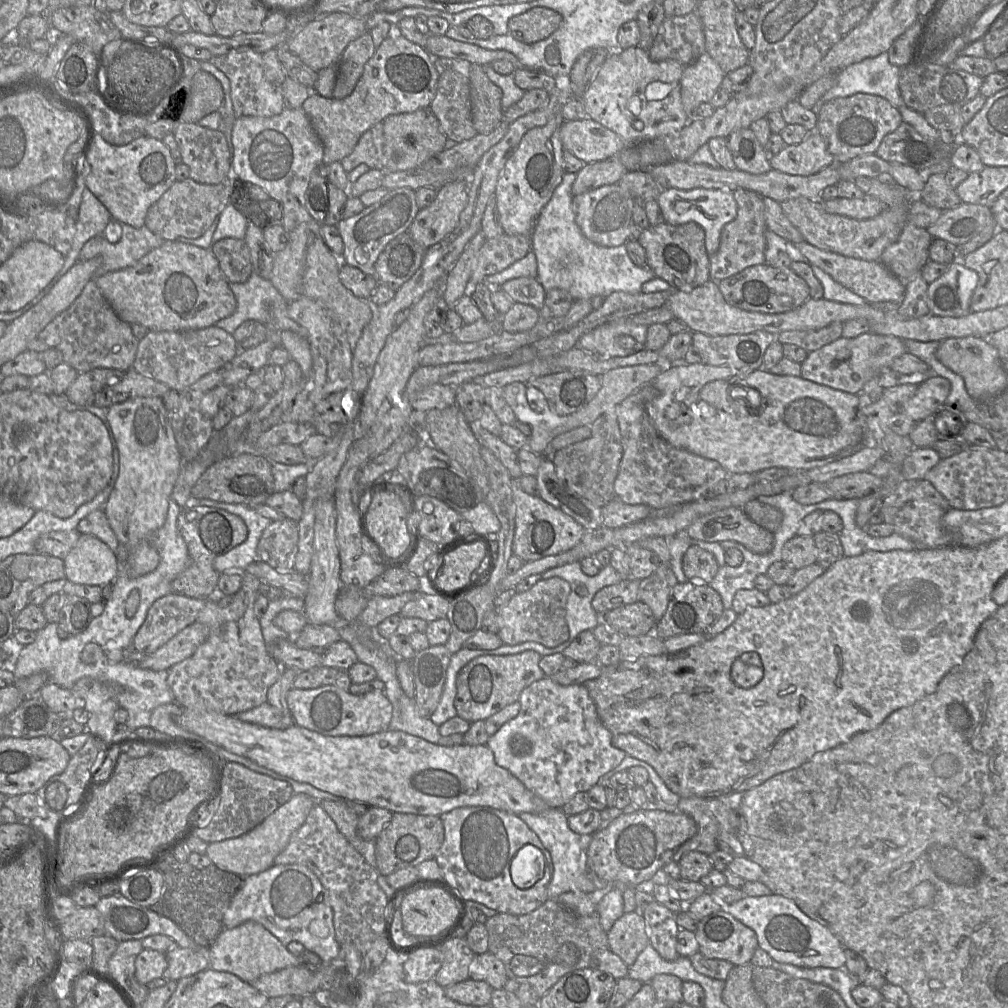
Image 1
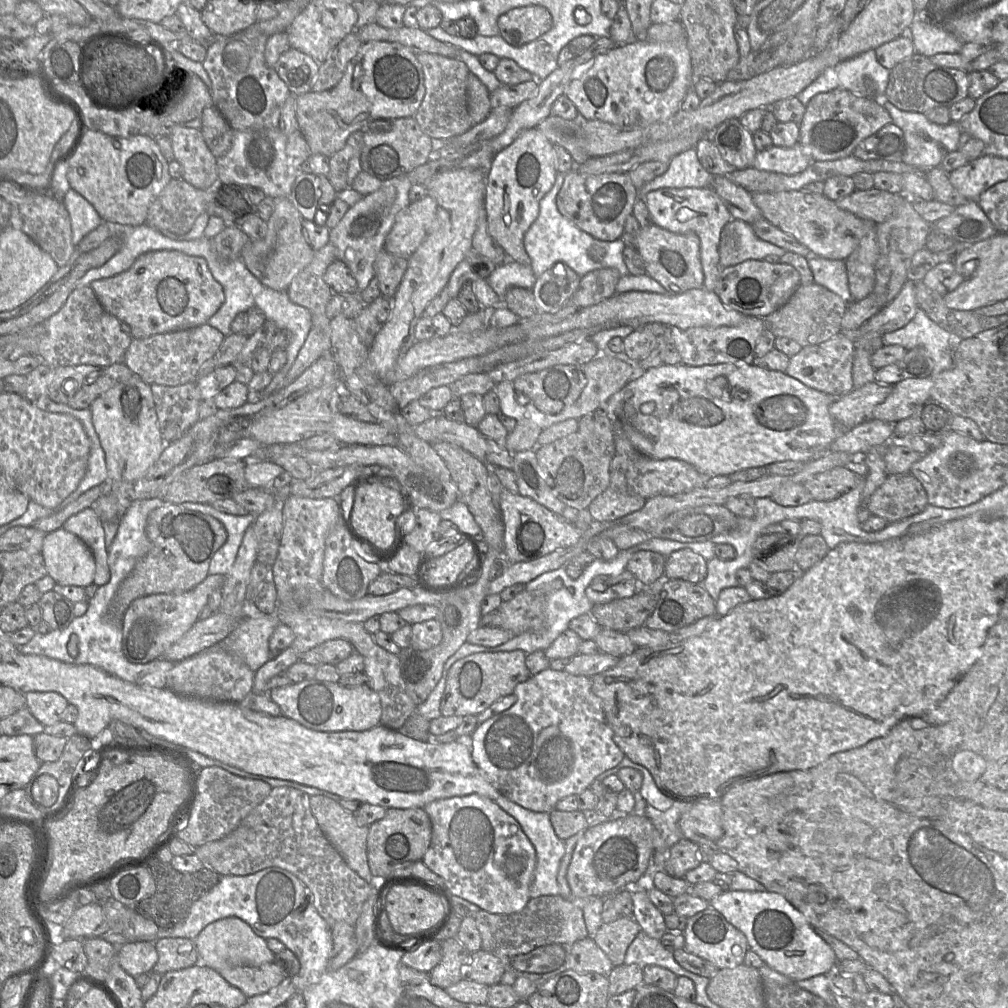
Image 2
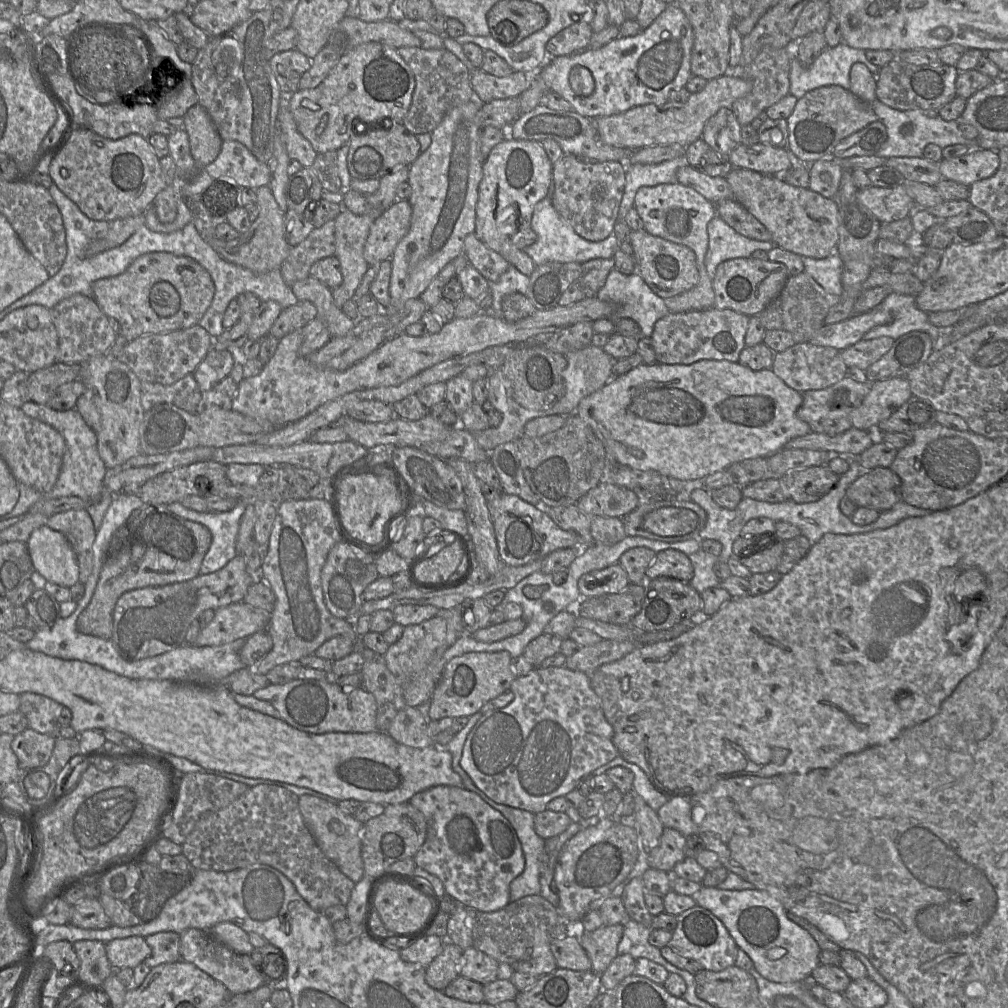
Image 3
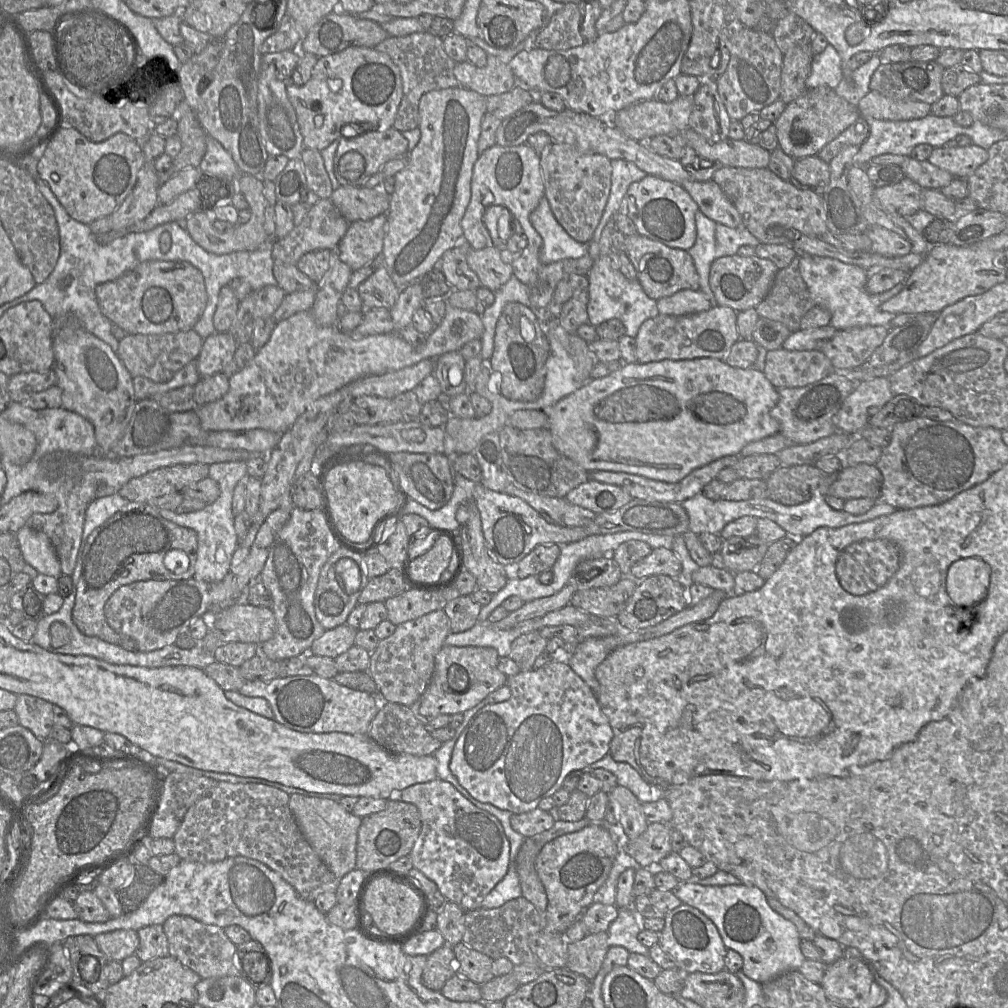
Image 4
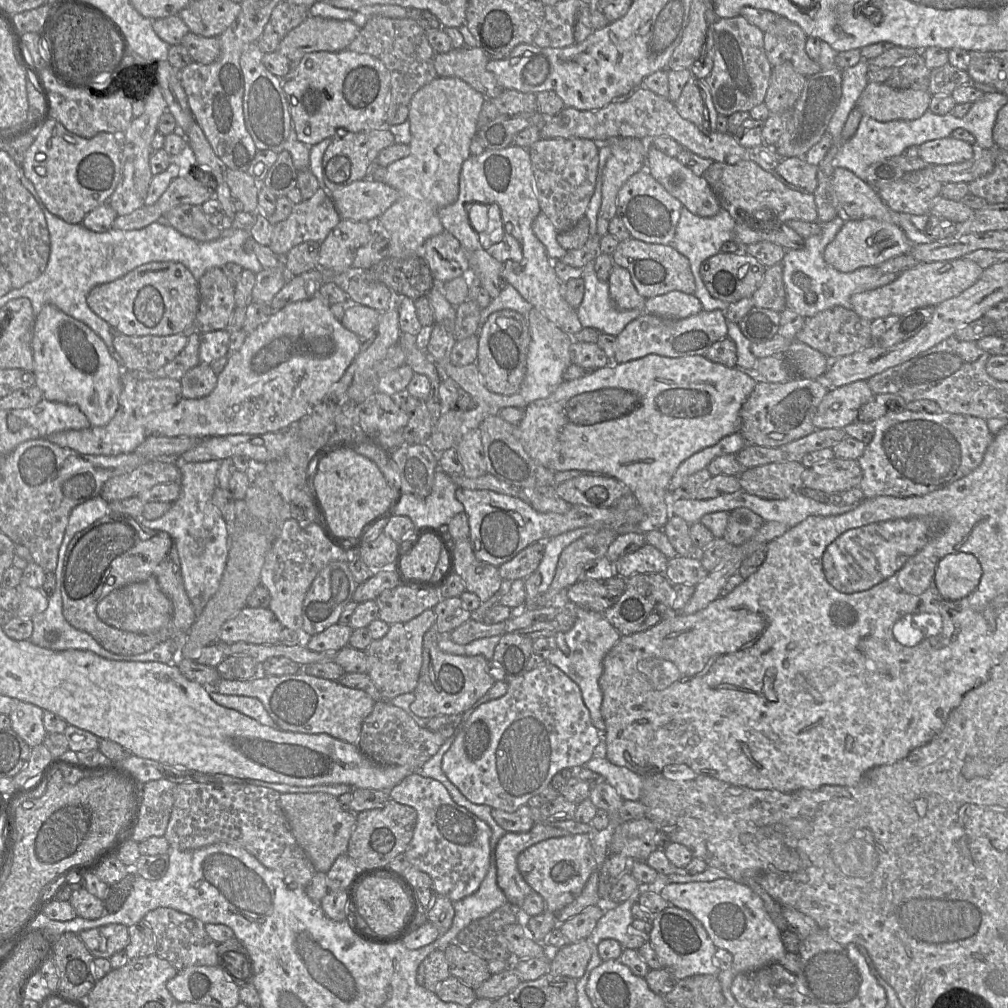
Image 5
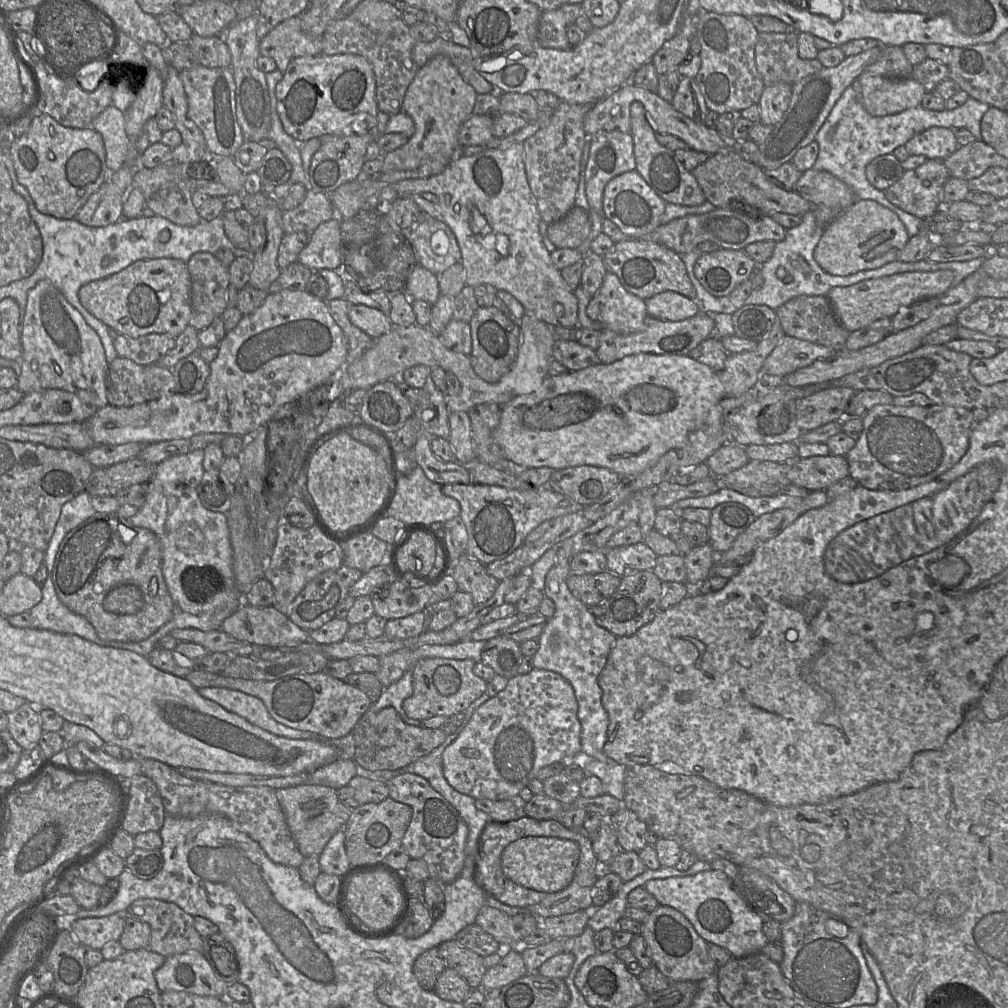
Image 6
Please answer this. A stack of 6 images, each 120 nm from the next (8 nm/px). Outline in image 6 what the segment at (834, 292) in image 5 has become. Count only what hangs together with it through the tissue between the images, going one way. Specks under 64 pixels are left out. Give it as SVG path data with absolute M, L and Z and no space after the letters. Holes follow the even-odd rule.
M811 210L802 215L801 219L802 221L798 226L786 229L785 239L776 242L771 258L765 263L758 265L757 270L763 277L763 285L751 292L749 297L745 300L744 305L766 305L776 310L781 305L797 296L827 296L828 292L835 287L850 286L871 278L879 278L911 271L950 270L955 274L956 283L977 271L988 256L981 256L968 261L952 262L932 262L926 259L915 262L895 260L875 269L862 270L846 276L832 275L824 271L814 259L814 250L826 228L817 225Z

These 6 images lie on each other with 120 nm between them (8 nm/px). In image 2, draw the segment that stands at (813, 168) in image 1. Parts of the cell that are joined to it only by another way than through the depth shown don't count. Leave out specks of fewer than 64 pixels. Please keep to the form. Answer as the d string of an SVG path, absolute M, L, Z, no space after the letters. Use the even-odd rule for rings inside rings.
M797 143L789 148L772 146L767 150L758 151L752 167L758 170L795 175L803 172L813 161L808 151Z

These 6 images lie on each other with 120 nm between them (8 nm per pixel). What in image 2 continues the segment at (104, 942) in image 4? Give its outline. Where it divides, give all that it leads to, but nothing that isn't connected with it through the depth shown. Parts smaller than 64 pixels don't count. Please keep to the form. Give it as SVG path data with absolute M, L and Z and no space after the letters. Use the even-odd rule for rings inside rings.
M152 941L125 943L117 947L116 956L121 967L131 976L151 972L158 960Z

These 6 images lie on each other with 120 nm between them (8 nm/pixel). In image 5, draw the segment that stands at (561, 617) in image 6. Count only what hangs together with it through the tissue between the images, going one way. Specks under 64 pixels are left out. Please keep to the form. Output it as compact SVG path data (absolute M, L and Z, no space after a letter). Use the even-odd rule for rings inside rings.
M574 607L574 611L575 622L572 628L566 632L557 633L552 641L552 650L545 660L558 667L579 686L591 721L603 738L606 725L601 714L602 692L599 679L603 672L603 660L618 642L621 634L604 618L602 613L580 607Z

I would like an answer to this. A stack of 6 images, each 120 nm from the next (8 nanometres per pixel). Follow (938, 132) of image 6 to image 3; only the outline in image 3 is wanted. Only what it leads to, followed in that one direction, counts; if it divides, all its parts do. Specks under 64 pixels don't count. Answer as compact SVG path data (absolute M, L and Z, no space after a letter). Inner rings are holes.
M973 148L965 155L943 158L939 171L945 179L970 186L972 183L992 176L999 167L998 151Z

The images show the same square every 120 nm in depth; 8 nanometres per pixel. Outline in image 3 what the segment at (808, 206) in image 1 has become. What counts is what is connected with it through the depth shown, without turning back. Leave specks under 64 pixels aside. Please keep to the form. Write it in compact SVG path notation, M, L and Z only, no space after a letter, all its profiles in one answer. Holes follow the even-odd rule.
M734 168L725 176L733 198L755 216L771 233L775 246L802 257L826 258L836 252L840 216L837 204L809 188L795 187L781 177Z

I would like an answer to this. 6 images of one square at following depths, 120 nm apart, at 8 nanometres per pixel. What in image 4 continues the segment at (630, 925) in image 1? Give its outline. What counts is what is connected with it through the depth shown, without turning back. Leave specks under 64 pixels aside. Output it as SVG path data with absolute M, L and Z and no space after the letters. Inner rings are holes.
M607 932L588 934L579 941L568 943L566 968L592 981L599 972L609 947Z

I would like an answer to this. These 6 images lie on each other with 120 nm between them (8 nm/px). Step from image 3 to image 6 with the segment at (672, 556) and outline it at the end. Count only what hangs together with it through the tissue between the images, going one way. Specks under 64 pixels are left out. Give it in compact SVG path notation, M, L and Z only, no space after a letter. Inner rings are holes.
M645 543L605 549L607 570L622 577L626 573L653 570L657 555Z

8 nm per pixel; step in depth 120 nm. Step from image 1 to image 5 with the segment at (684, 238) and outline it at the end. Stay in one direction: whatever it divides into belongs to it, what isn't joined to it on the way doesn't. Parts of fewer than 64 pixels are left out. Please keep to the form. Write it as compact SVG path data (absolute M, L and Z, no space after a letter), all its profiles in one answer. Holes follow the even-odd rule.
M630 238L619 242L611 257L614 265L621 266L629 271L636 290L645 299L671 291L695 294L696 284L689 260L672 245L647 243Z

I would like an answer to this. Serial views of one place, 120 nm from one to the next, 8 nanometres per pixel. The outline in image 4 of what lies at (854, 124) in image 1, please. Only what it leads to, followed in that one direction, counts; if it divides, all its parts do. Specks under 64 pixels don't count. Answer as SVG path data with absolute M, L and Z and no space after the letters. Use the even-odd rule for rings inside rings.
M828 86L809 89L787 104L783 113L775 121L778 147L795 160L815 156L859 117L857 106L839 96L834 89Z

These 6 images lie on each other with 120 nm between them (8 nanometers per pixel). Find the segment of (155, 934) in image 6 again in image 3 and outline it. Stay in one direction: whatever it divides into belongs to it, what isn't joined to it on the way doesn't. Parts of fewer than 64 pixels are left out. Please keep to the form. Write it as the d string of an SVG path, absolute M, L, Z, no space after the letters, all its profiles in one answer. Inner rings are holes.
M189 928L180 935L180 957L223 983L231 994L242 994L258 989L264 985L261 973L251 962L249 955L237 953L216 940L208 930Z

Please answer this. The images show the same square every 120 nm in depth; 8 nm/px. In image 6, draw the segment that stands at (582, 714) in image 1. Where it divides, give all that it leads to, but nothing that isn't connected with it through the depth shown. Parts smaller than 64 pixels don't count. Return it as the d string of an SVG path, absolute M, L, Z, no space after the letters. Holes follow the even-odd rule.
M533 668L526 674L518 674L508 679L506 687L494 697L481 704L472 714L470 721L458 737L445 748L442 753L442 770L447 782L458 792L473 797L474 799L510 800L518 796L528 783L535 779L538 772L545 766L572 758L581 752L581 724L578 716L578 703L571 684L560 674L544 669Z

